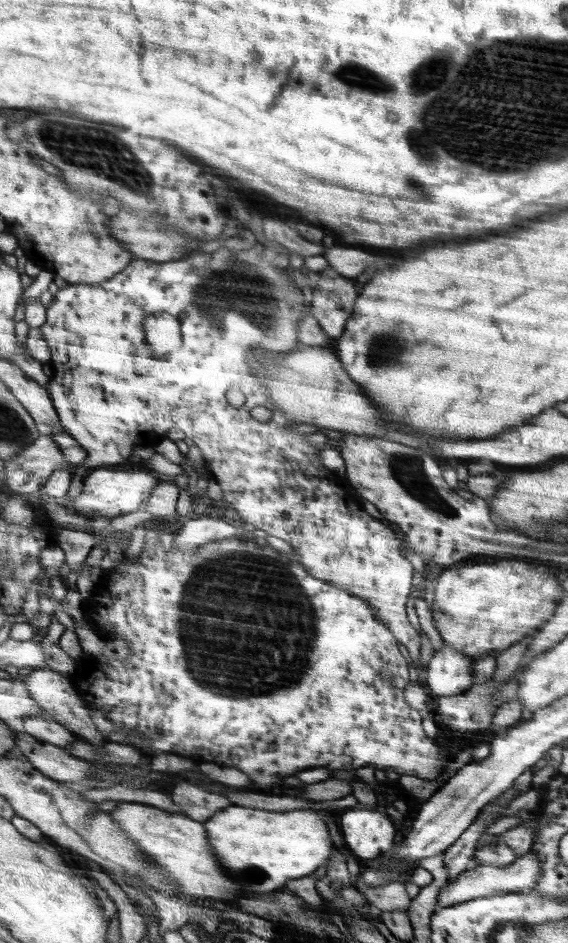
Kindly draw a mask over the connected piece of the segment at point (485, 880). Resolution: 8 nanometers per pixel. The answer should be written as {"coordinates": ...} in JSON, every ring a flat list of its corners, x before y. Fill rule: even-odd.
{"coordinates":[[532,850,524,853,521,857,517,857,512,864,504,867,471,866,439,888,438,901,436,901,437,910,468,902,472,899,496,895,496,892,516,893,527,891,540,880,540,876,542,876,542,861,536,855,536,851]]}

